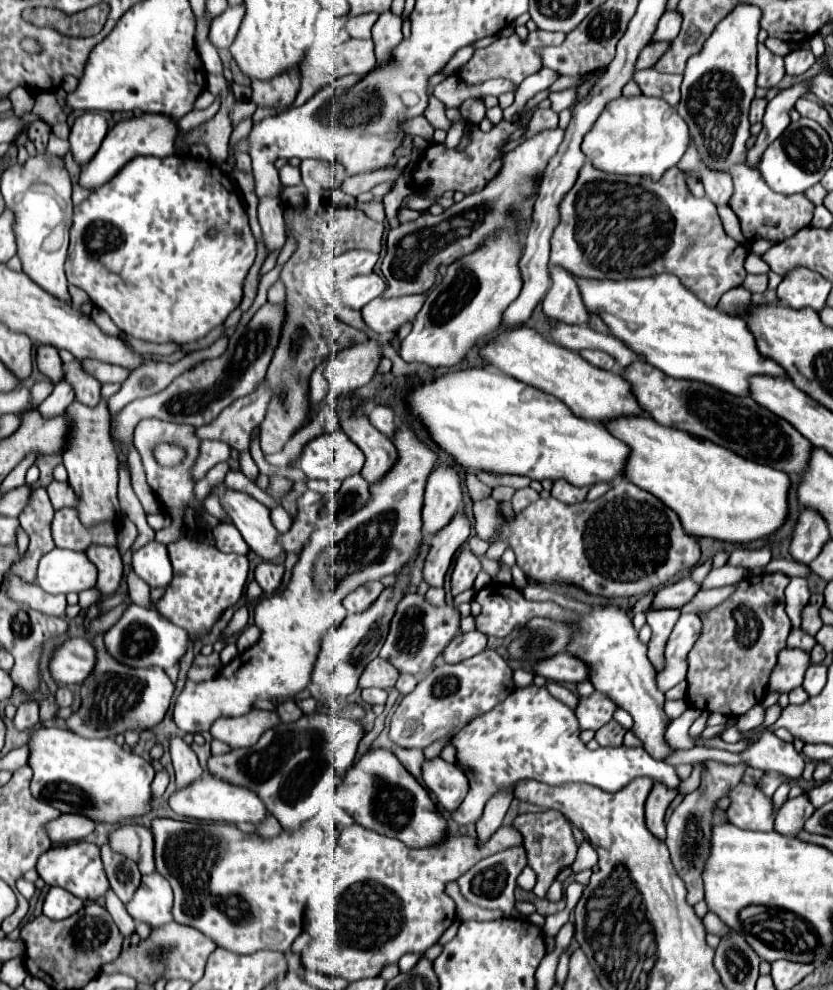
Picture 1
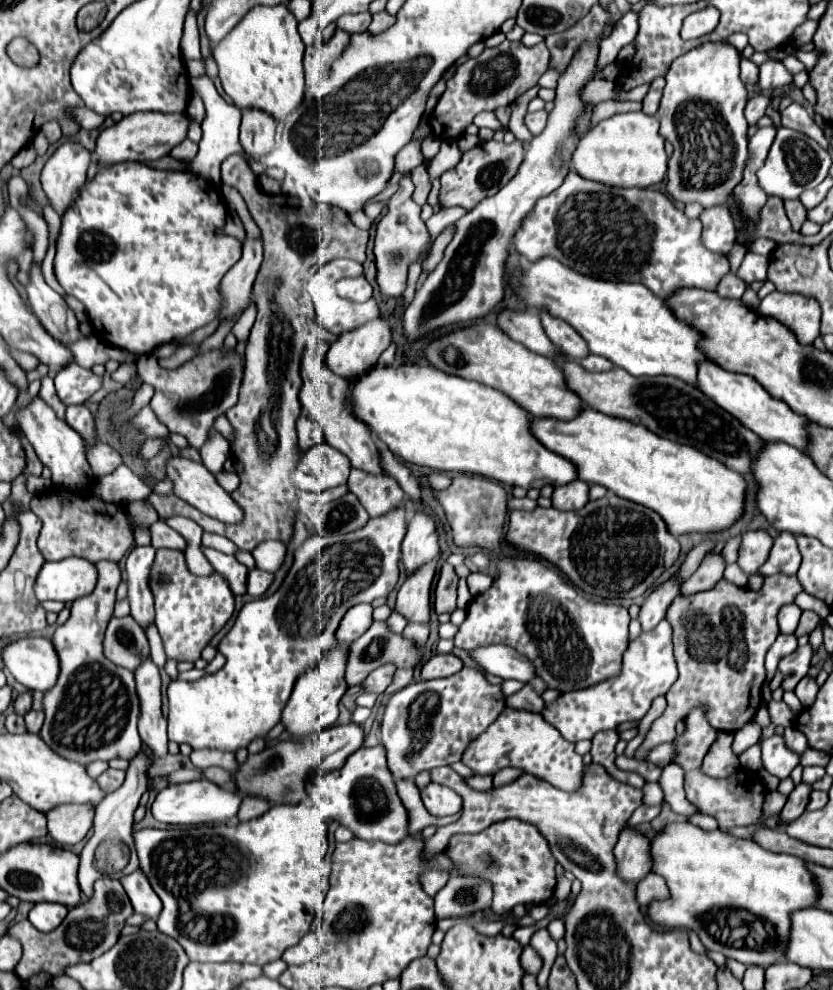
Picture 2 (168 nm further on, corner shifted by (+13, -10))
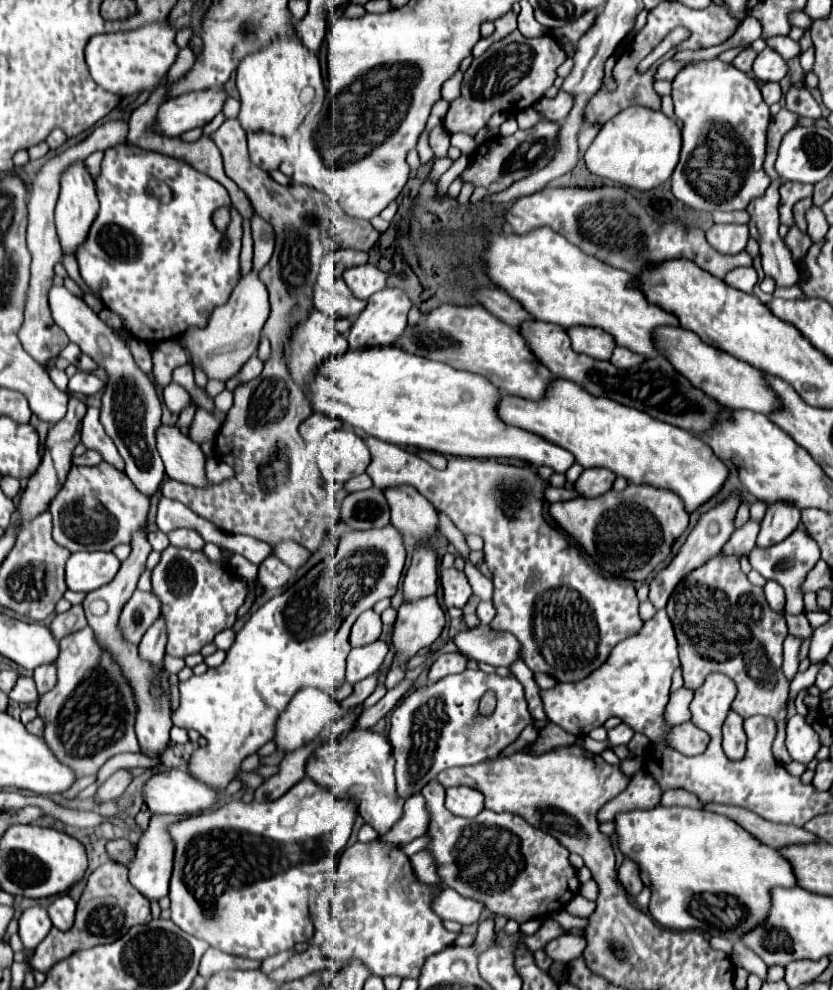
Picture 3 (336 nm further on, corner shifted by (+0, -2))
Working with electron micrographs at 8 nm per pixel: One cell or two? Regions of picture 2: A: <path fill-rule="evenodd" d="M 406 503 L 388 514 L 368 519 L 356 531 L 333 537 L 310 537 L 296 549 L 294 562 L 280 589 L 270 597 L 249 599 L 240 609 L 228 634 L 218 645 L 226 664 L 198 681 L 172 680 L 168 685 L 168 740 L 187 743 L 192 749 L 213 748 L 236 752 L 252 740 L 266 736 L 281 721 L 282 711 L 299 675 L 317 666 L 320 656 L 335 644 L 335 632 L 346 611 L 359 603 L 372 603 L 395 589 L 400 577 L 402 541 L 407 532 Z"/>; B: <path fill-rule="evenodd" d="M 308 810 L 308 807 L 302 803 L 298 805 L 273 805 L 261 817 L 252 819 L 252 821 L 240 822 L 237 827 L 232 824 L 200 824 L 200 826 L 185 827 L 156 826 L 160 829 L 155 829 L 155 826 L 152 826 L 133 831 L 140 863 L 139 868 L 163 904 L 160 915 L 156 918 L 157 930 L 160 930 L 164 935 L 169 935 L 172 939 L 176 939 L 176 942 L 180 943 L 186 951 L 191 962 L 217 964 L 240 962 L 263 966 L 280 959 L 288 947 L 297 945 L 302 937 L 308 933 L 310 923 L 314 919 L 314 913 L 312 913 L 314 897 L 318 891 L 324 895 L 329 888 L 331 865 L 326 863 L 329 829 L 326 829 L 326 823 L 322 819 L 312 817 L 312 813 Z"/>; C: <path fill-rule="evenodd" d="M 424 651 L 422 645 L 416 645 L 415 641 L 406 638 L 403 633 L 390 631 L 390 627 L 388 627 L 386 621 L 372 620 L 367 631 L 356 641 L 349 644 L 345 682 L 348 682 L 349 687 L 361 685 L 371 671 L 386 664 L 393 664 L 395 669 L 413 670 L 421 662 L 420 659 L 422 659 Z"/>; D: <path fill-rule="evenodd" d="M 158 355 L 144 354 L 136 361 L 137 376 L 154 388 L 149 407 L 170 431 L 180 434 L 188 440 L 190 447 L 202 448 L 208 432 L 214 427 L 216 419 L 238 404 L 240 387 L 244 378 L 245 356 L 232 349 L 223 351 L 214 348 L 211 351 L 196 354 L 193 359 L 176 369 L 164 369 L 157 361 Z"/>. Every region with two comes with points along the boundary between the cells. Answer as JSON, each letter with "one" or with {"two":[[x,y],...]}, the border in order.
{"A":"one","B":"one","C":"one","D":"one"}

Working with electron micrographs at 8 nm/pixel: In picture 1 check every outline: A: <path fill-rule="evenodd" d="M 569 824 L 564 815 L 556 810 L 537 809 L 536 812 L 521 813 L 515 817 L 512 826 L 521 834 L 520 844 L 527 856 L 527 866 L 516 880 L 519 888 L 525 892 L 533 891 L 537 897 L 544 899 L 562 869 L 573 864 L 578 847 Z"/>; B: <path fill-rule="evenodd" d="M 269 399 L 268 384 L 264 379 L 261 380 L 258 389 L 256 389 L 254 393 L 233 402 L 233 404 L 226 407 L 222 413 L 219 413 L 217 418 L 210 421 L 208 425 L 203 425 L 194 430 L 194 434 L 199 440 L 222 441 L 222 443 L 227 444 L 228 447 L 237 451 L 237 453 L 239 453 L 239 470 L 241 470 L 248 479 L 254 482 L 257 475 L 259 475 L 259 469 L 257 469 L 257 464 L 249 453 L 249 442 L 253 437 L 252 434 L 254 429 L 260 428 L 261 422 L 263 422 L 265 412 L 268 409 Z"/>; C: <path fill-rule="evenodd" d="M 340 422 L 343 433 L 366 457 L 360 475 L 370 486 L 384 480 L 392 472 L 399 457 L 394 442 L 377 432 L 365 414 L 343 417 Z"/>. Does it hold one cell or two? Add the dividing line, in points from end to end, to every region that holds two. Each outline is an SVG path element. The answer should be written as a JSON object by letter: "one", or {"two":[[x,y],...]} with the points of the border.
{"A":{"two":[[527,867],[535,874],[534,891]]},"B":"one","C":"one"}

